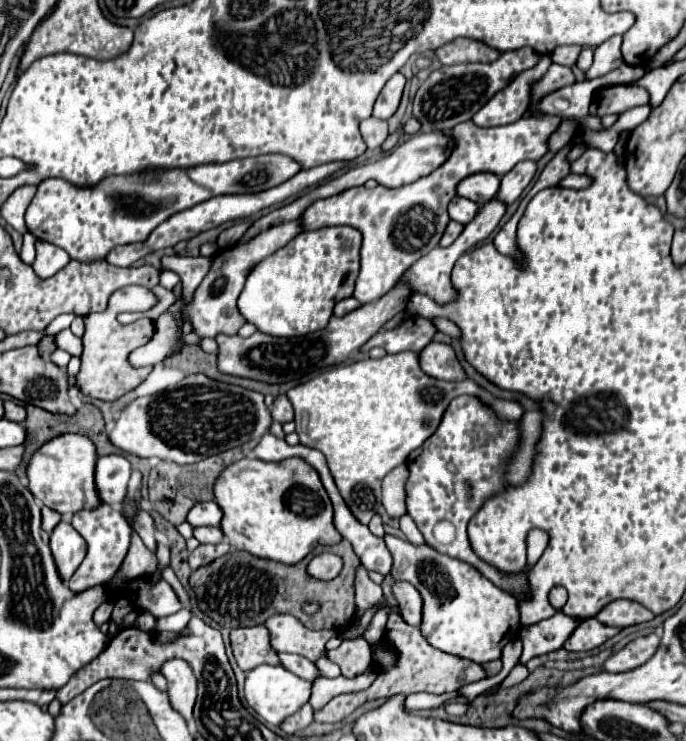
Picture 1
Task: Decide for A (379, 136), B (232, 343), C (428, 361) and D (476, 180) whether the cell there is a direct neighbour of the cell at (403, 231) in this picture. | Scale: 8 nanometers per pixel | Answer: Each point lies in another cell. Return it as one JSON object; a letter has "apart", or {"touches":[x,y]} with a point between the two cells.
{"A":"apart","B":{"touches":[383,294]},"C":"apart","D":{"touches":[475,172]}}

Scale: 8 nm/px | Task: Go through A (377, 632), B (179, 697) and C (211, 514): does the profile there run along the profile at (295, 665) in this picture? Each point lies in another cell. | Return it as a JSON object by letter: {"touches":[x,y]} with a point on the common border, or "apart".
{"A":"apart","B":"apart","C":"apart"}

